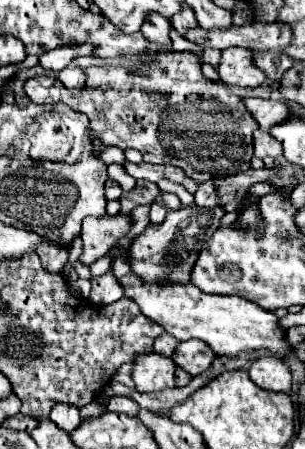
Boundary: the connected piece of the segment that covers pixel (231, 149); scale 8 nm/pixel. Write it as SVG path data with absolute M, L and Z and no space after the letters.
M168 51L154 57L154 65L142 69L140 73L128 73L122 67L88 67L86 87L70 90L56 77L32 77L26 81L24 89L34 103L62 103L90 119L90 129L100 135L104 145L116 145L120 149L138 149L146 163L176 165L188 175L194 175L200 183L212 177L232 175L250 169L252 151L252 131L258 129L246 107L242 107L242 97L238 95L216 95L212 91L182 91L182 77L188 71L178 67L178 61L198 61L192 53Z

